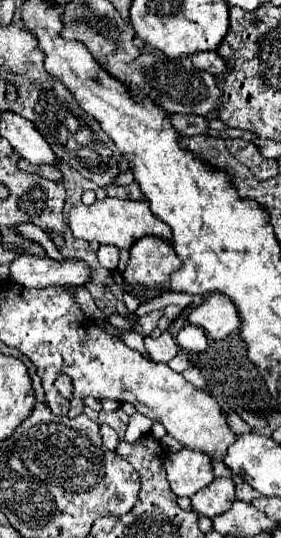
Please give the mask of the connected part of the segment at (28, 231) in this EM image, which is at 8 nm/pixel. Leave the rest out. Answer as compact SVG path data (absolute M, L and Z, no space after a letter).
M24 223L16 227L18 233L40 244L47 252L47 255L55 260L65 260L50 237L40 227L33 223Z

